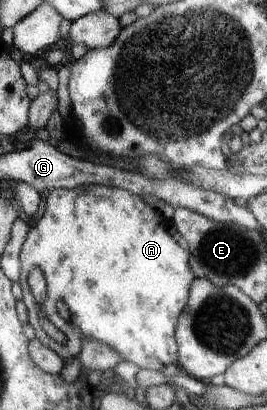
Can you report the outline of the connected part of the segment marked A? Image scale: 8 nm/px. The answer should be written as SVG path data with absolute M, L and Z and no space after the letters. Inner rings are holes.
M85 184L85 186L79 186L79 188L55 188L53 190L41 190L39 193L41 200L45 202L45 210L39 220L37 220L35 226L30 226L29 230L27 230L23 244L21 244L19 253L21 274L18 278L22 290L21 300L27 310L27 322L29 326L33 328L36 339L39 340L43 346L47 346L49 350L53 350L53 352L57 353L63 360L78 354L81 350L83 340L95 340L95 342L101 342L101 344L109 346L113 352L117 352L117 356L121 358L121 361L131 362L131 364L135 364L135 366L140 369L145 368L145 370L160 371L161 368L167 366L167 364L177 365L178 354L174 335L175 324L179 312L181 312L181 309L185 306L185 302L187 302L189 286L194 277L187 263L189 262L190 252L183 250L181 246L171 239L171 235L167 233L168 227L171 226L171 221L163 217L163 215L155 209L149 207L149 205L143 201L142 197L115 187L101 186L99 184ZM33 268L41 270L46 282L45 300L43 300L41 304L35 301L27 285L27 274L29 270ZM58 300L62 300L67 306L67 310L69 311L69 318L67 318L67 320L63 320L63 318L59 317L55 305ZM38 313L40 313L43 318L47 318L47 320L65 336L65 343L63 345L51 340L51 338L45 334L39 323Z

